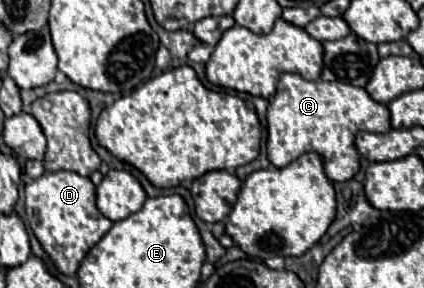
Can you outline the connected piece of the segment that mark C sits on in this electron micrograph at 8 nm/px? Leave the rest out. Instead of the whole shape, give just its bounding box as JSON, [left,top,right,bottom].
[268,74,390,182]

